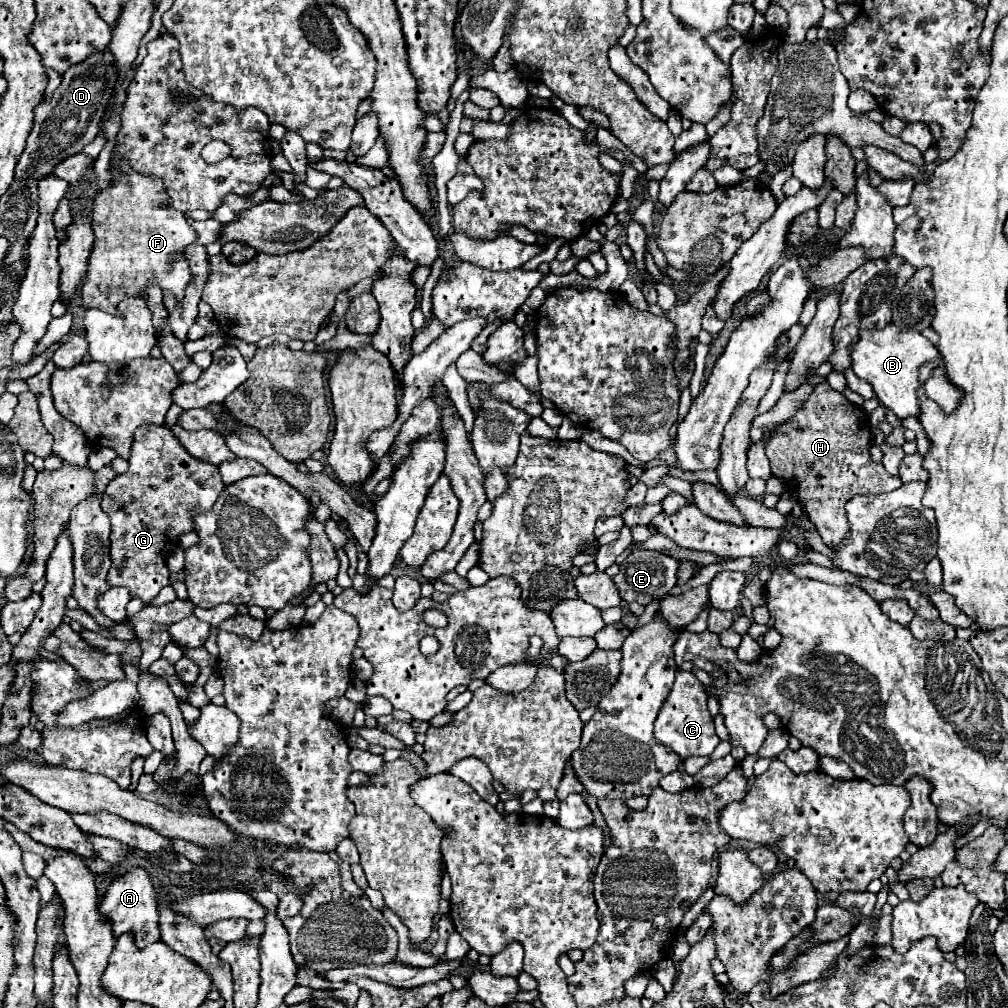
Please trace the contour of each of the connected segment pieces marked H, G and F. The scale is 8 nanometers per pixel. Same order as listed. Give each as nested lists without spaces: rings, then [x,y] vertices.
[[[826,382],[814,386],[804,406],[786,422],[772,430],[766,444],[772,474],[794,486],[806,516],[816,524],[824,544],[836,548],[848,540],[846,502],[856,494],[882,494],[902,486],[898,476],[890,476],[882,464],[870,458],[872,432],[866,412],[850,404]]]
[[[140,426],[134,432],[134,444],[130,454],[130,468],[124,474],[118,474],[108,486],[102,496],[102,508],[108,512],[112,522],[110,534],[110,558],[112,568],[108,572],[110,586],[126,586],[132,598],[140,598],[144,604],[150,604],[158,592],[168,586],[170,570],[166,566],[166,558],[170,552],[180,544],[180,536],[194,530],[194,512],[208,512],[216,504],[220,492],[224,490],[222,476],[218,466],[200,464],[200,460],[188,456],[186,448],[174,436],[168,426]]]
[[[122,162],[120,170],[128,176],[112,180],[110,188],[94,196],[92,230],[96,240],[82,284],[84,308],[98,308],[114,316],[124,316],[118,310],[120,300],[128,296],[144,298],[150,282],[172,292],[176,302],[180,302],[192,278],[186,246],[198,238],[182,212],[160,208],[160,204],[166,202],[160,180],[150,180],[132,172],[128,162]]]

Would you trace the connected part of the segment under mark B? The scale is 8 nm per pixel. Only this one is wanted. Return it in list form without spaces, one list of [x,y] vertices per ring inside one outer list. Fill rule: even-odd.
[[[888,324],[882,330],[864,330],[860,332],[858,344],[852,348],[852,370],[858,378],[864,378],[872,384],[878,400],[892,410],[898,418],[918,418],[920,420],[920,366],[940,358],[938,348],[918,332],[898,330],[894,324]]]

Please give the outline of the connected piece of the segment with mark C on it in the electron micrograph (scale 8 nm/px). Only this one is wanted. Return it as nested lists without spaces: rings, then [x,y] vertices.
[[[686,670],[676,672],[676,682],[672,686],[672,692],[664,700],[662,710],[656,718],[654,738],[660,744],[672,748],[682,760],[690,756],[710,756],[720,742],[714,730],[714,716],[706,708],[706,698],[708,698],[706,686],[692,672]]]

